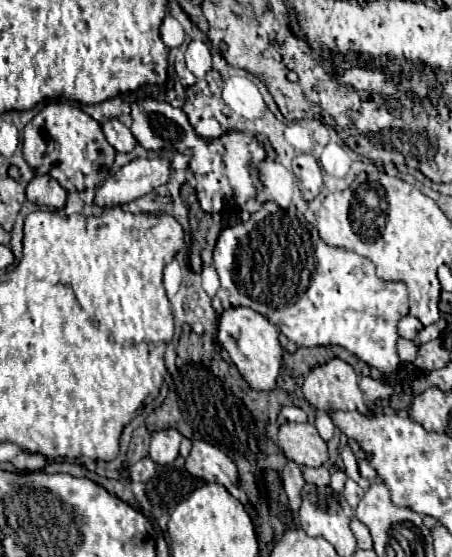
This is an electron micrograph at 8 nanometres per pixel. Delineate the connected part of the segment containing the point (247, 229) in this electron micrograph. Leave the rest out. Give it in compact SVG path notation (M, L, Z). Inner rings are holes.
M265 202L249 222L225 228L215 244L213 266L219 272L221 288L213 298L213 308L221 314L229 306L249 306L263 314L269 322L297 346L329 346L339 344L359 360L377 368L383 376L391 376L399 366L397 354L397 322L409 314L407 288L401 282L383 282L375 274L375 266L353 252L327 246L317 230L299 220L291 220L275 202Z

